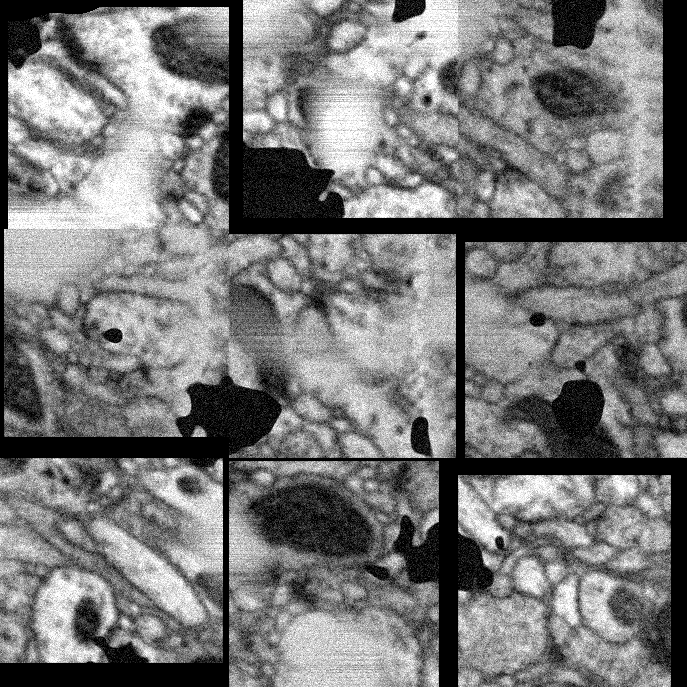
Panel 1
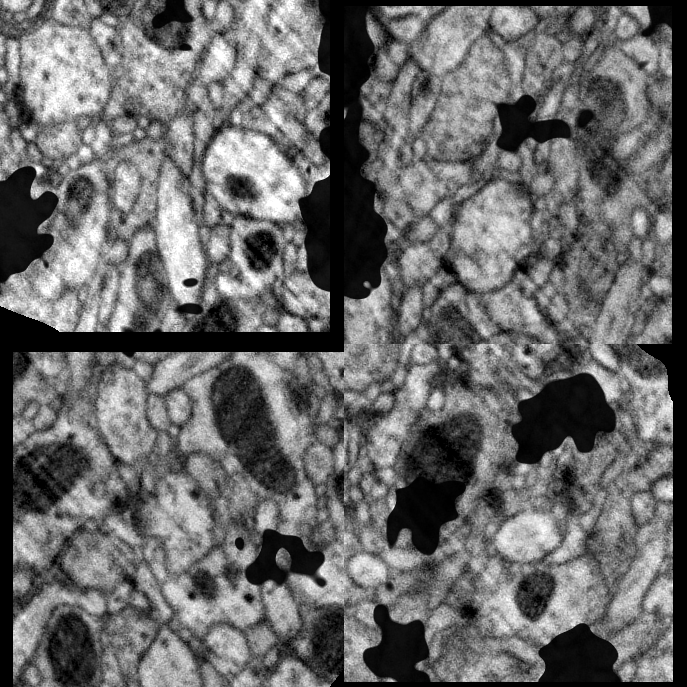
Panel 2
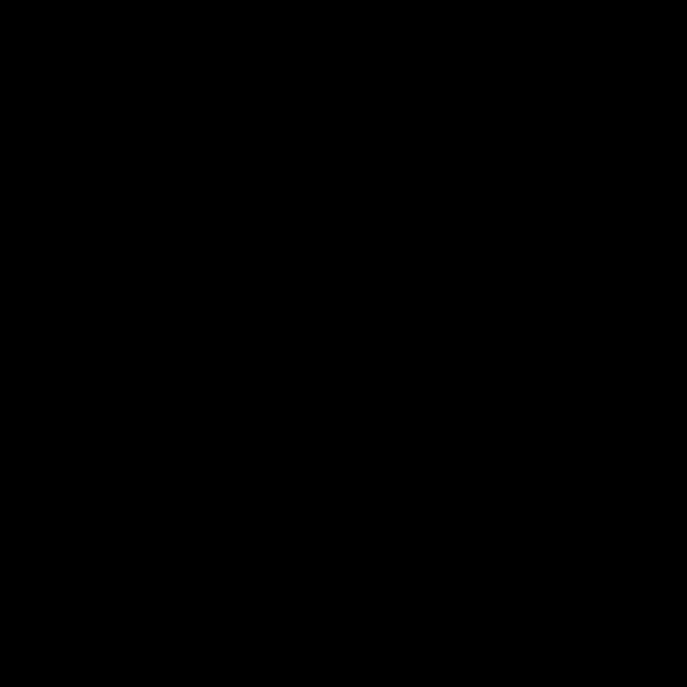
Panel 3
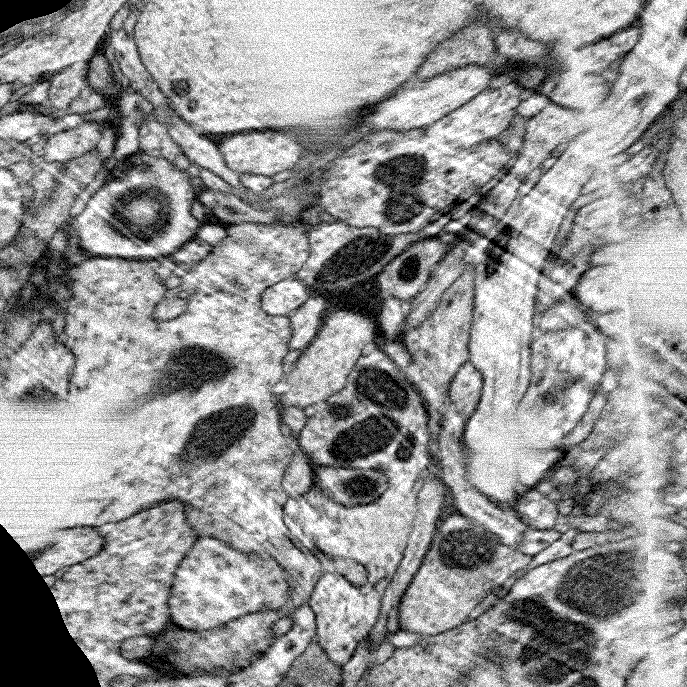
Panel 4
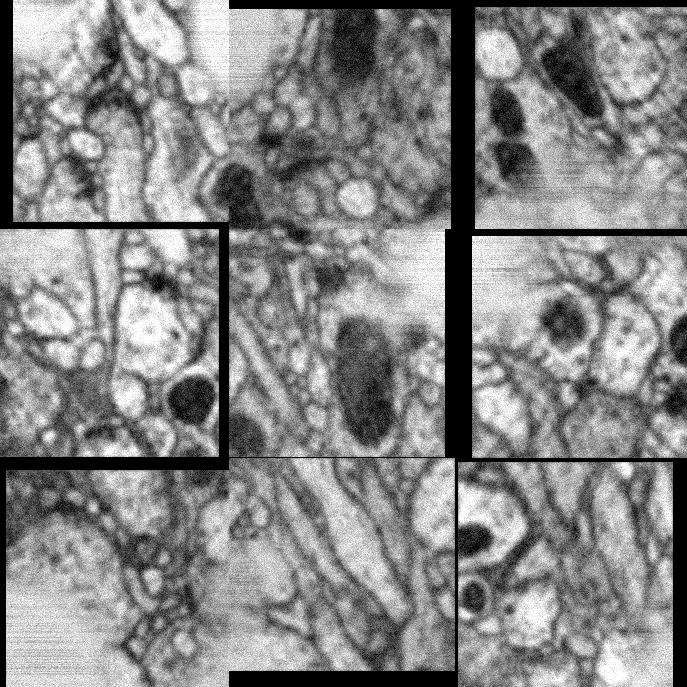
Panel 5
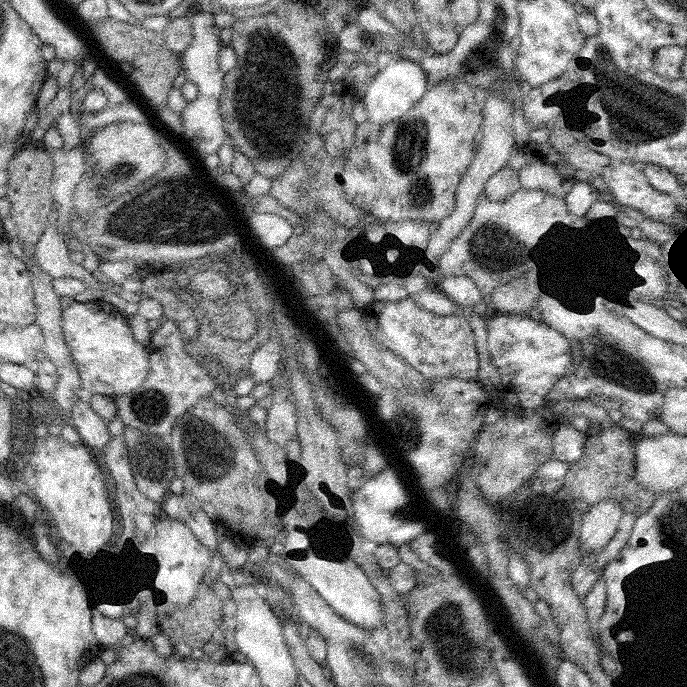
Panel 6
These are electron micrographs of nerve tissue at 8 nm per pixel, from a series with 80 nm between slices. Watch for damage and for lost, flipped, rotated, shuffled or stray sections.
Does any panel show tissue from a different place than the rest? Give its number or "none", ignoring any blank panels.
4

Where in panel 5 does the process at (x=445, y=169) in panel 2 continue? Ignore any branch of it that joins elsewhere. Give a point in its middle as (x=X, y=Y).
(x=44, y=317)

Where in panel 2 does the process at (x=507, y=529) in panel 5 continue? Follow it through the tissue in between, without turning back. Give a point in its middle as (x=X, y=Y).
(x=246, y=174)

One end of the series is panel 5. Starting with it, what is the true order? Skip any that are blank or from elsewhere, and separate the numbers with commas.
5, 6, 1, 2

